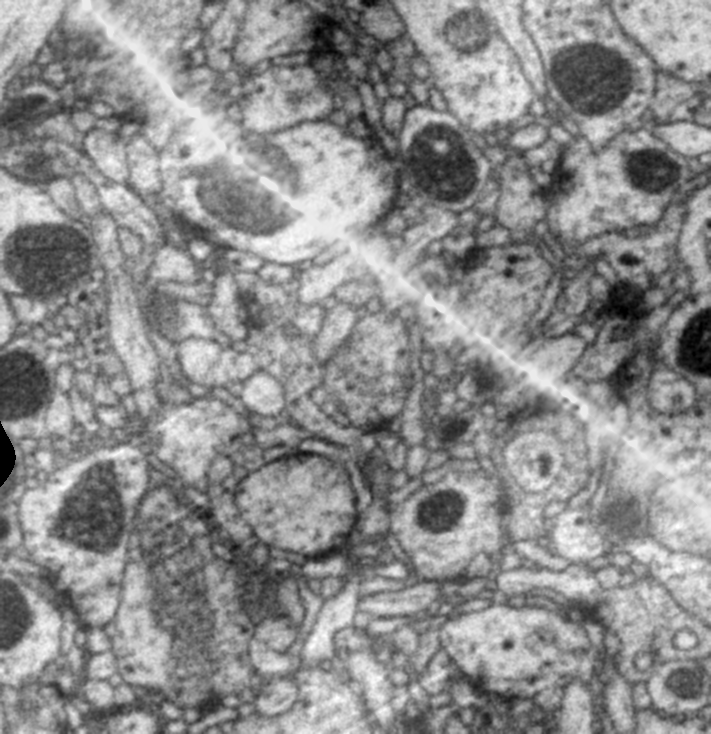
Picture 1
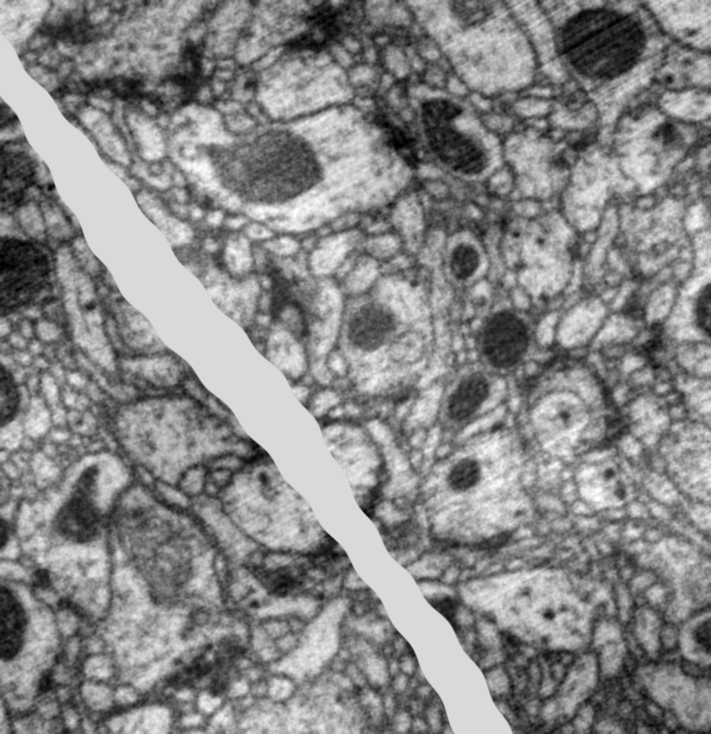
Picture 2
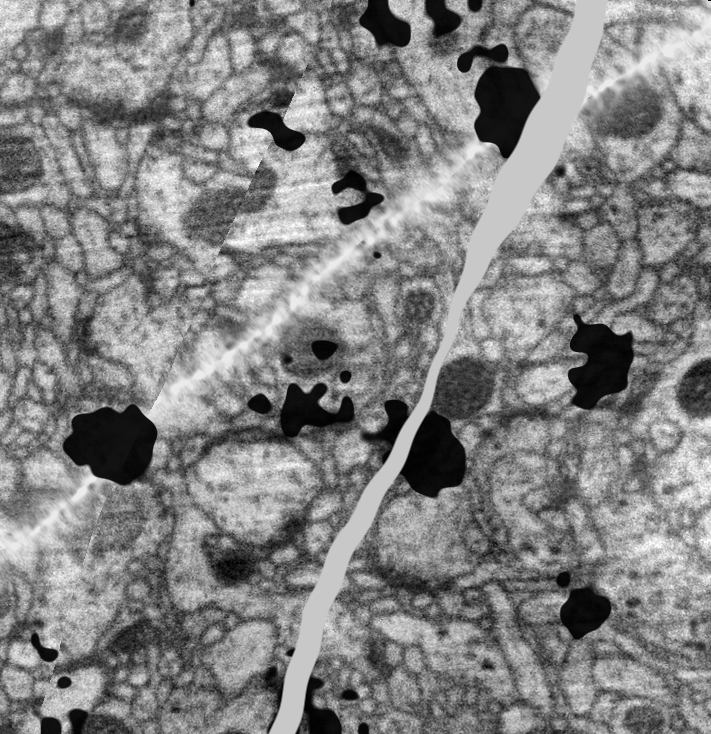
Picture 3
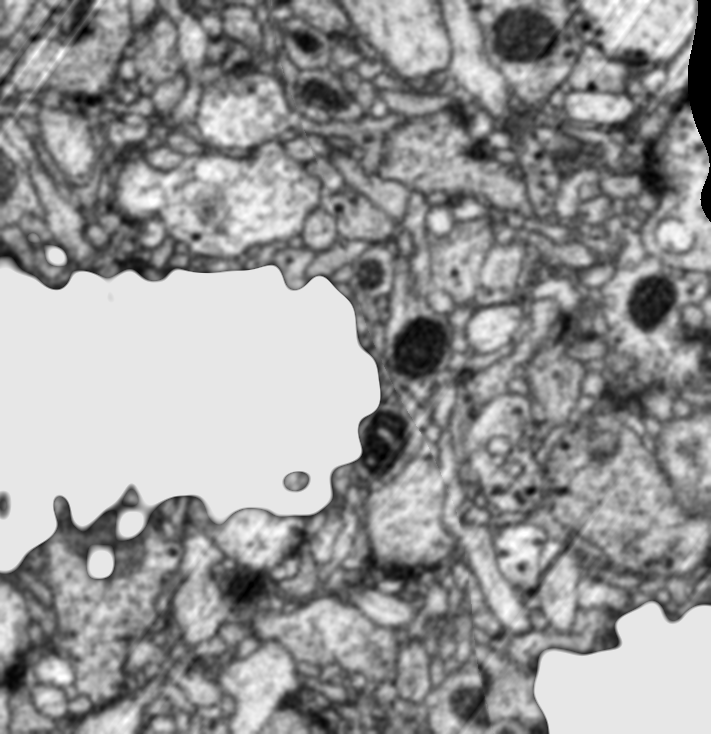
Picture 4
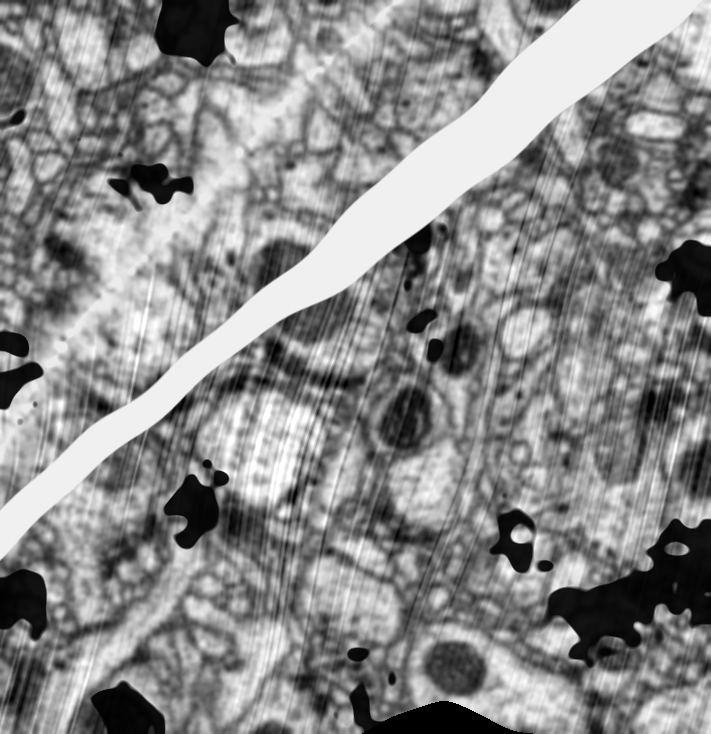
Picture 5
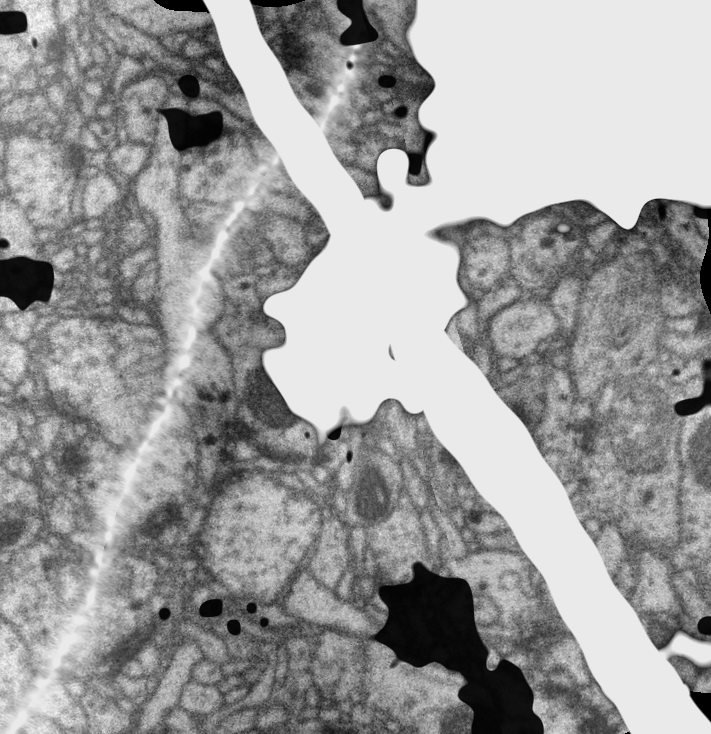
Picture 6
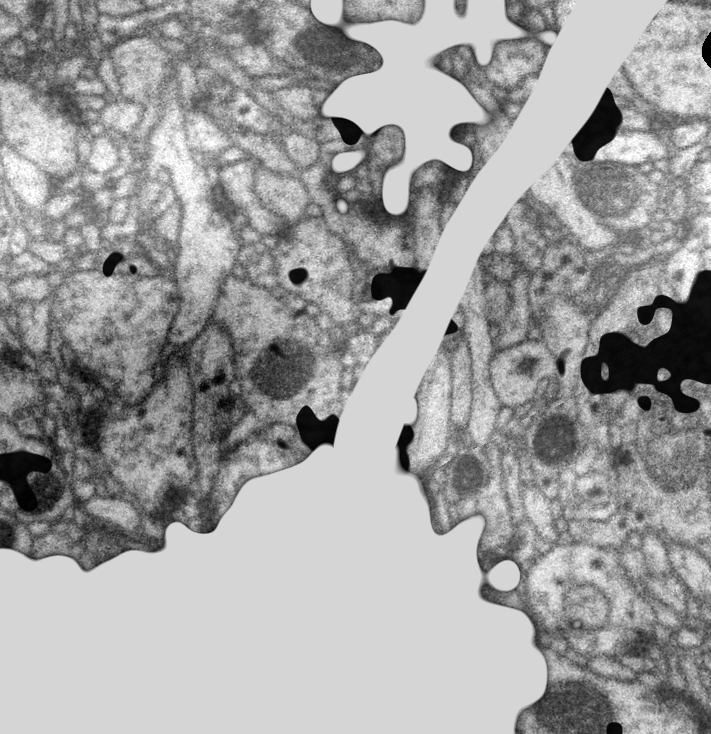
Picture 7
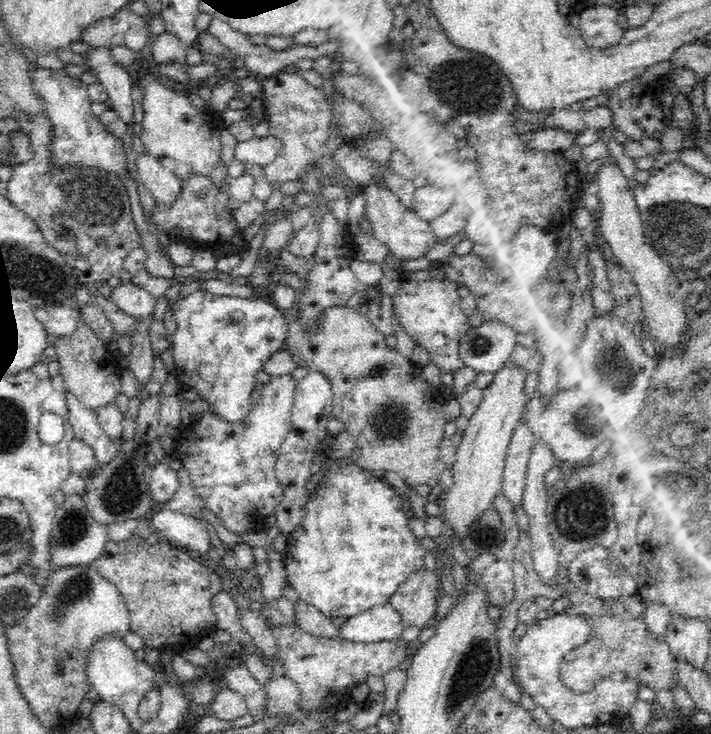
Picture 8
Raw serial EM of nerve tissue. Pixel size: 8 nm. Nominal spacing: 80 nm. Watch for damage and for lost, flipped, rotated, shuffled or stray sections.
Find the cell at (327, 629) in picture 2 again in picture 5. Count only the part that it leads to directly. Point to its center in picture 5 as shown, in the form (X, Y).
(260, 646)

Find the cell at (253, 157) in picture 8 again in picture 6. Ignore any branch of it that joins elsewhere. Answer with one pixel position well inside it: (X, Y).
(129, 158)

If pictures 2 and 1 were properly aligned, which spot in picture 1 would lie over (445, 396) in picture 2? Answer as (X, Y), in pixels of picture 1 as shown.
(424, 433)

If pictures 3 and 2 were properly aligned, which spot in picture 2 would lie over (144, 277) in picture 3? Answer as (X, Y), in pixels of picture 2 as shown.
(210, 237)

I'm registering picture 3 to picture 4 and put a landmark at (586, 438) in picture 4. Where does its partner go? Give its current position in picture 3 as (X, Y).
(618, 507)

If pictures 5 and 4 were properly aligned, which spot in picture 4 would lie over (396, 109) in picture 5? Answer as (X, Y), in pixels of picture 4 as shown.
(378, 162)

